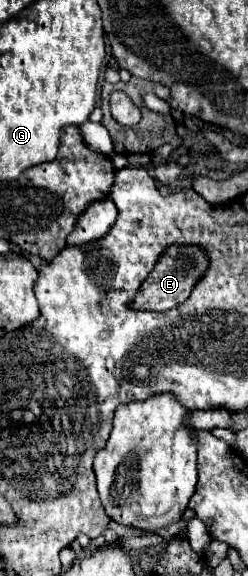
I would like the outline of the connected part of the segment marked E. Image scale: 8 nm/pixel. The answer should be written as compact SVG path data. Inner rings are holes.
M171 245L167 251L159 257L157 265L149 273L149 277L141 283L141 289L137 291L135 299L129 301L129 307L133 309L147 309L147 311L167 311L187 301L197 281L207 273L209 269L209 255L199 245Z

